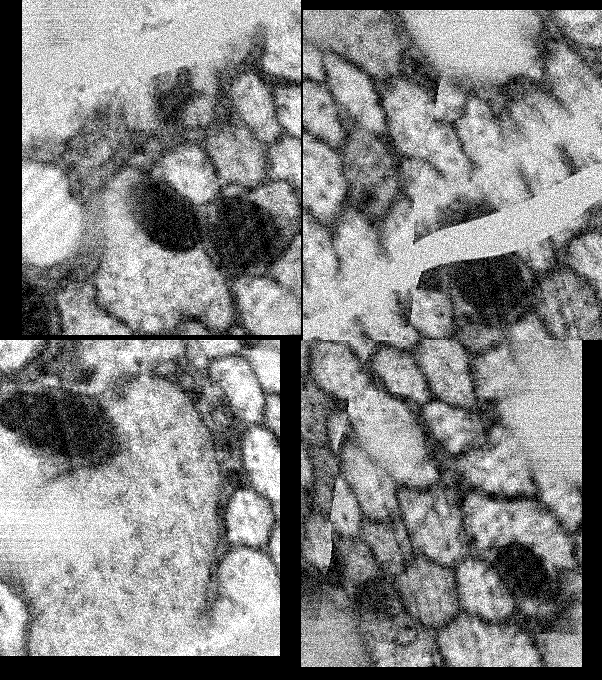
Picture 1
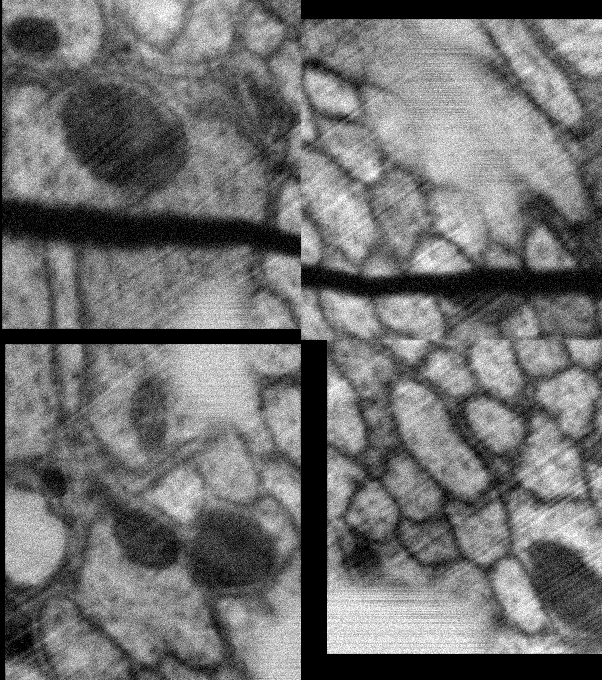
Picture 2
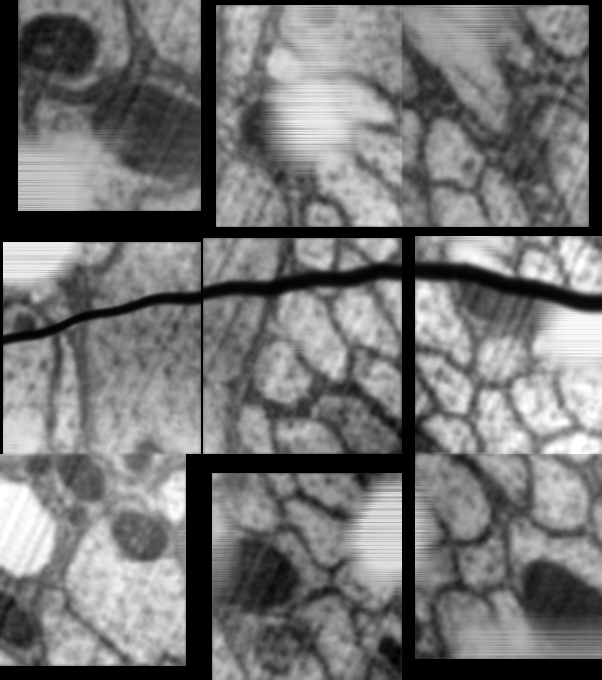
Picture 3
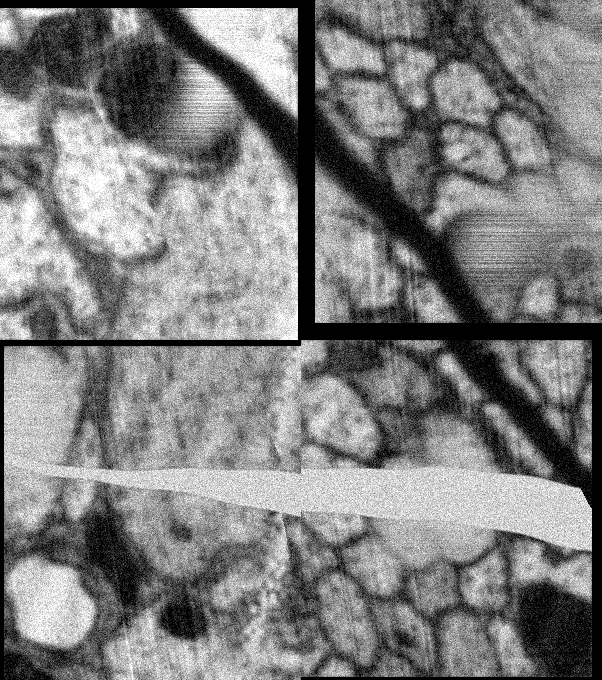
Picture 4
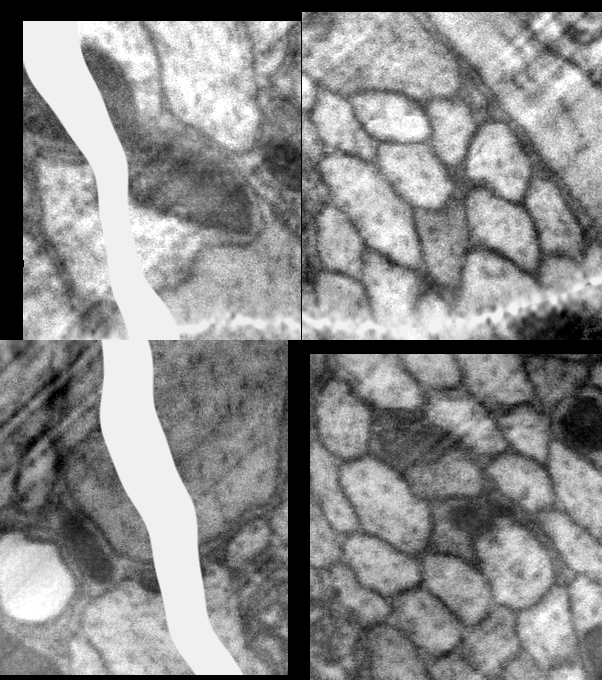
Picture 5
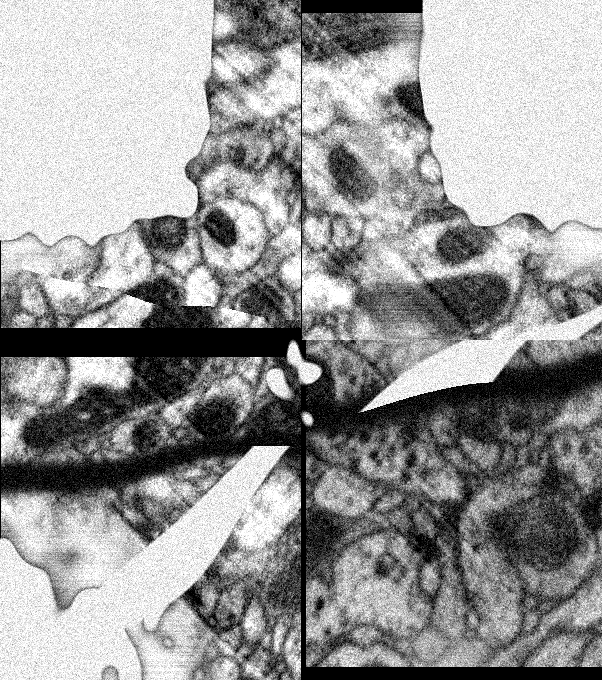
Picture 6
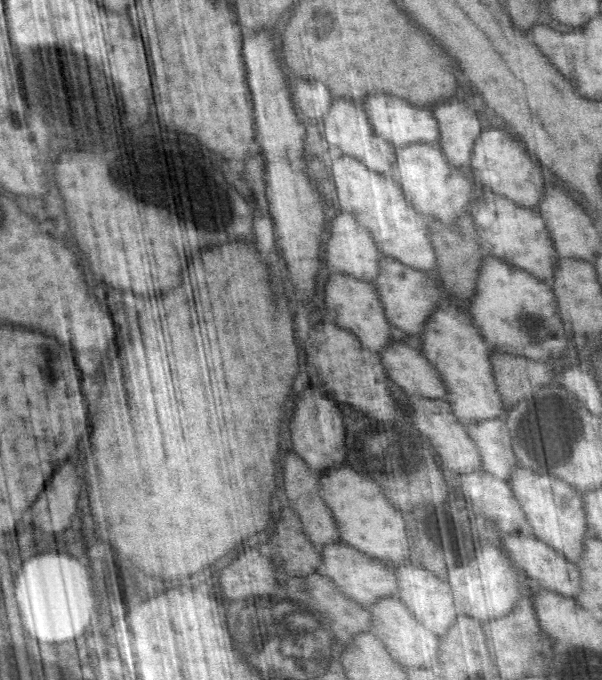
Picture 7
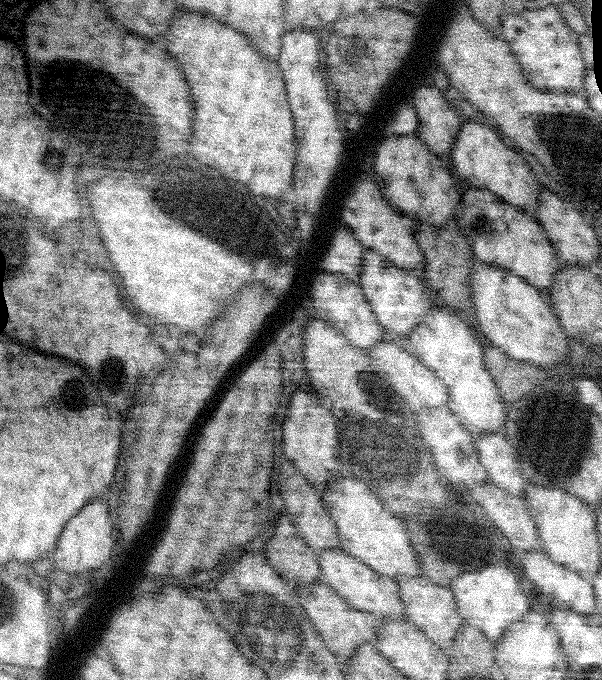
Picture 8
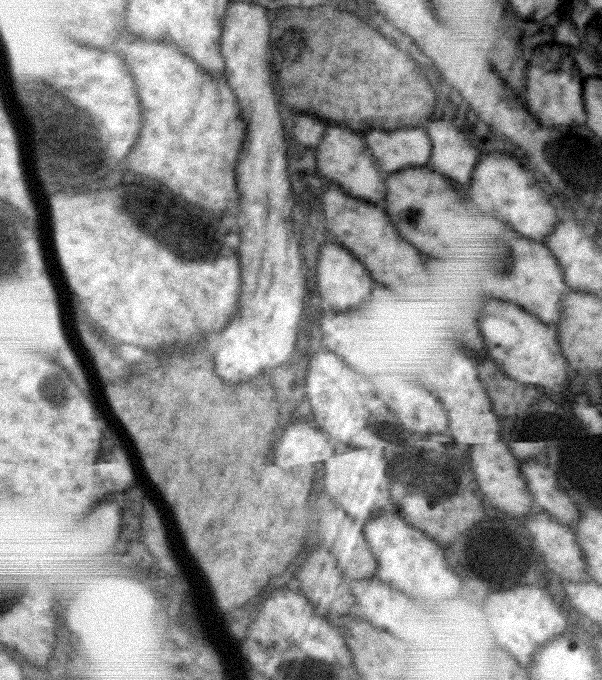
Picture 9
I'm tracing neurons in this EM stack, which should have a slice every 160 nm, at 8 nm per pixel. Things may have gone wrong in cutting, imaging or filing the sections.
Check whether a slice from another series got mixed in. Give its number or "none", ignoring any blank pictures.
6

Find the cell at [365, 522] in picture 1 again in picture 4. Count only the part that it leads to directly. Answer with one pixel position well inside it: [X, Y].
[435, 589]

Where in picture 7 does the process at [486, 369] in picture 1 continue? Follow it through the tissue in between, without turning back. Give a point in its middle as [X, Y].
[552, 434]

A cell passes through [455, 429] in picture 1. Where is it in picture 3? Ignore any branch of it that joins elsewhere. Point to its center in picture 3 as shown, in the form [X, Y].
[507, 468]

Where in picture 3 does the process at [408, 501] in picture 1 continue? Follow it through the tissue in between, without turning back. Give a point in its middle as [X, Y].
[480, 565]

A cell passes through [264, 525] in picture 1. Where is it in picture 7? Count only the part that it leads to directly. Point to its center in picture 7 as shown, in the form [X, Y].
[350, 250]

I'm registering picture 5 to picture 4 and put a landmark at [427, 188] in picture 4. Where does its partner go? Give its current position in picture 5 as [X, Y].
[445, 243]

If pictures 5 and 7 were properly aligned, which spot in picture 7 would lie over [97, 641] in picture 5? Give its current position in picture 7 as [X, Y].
[112, 643]

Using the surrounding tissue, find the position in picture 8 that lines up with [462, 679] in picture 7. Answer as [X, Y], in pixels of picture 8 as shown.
[454, 675]

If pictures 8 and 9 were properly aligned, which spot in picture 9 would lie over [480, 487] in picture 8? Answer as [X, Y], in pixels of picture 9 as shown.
[506, 494]

